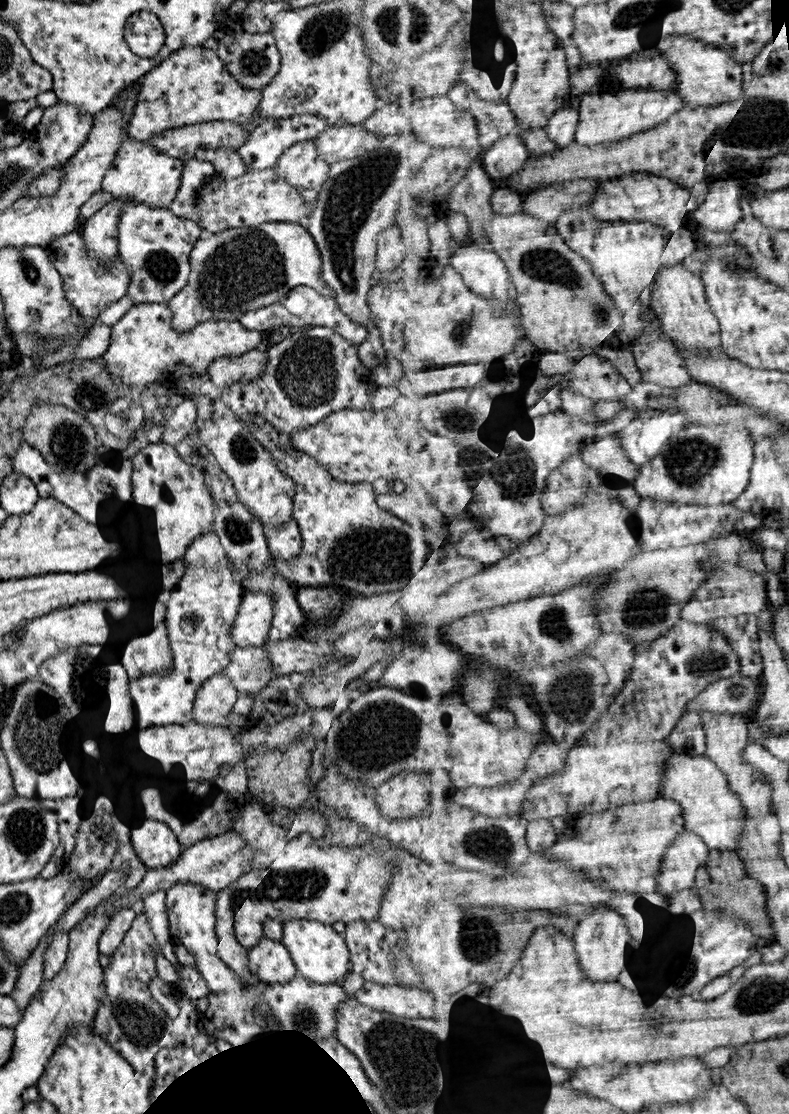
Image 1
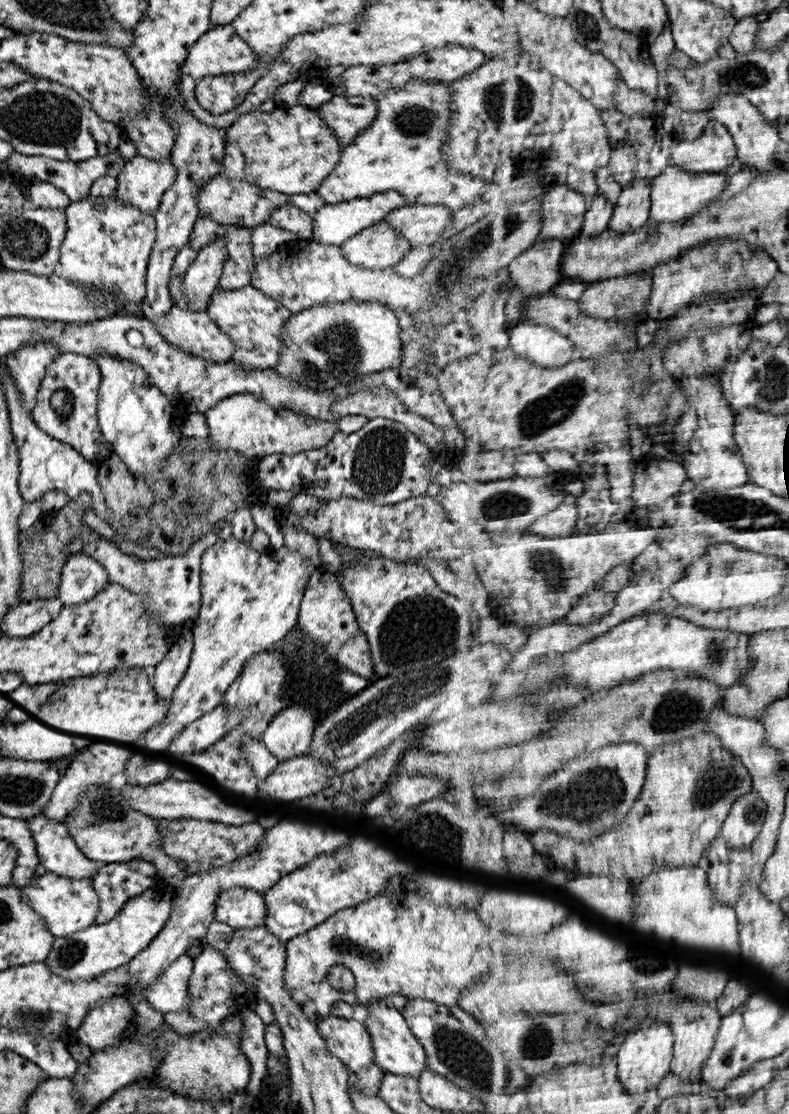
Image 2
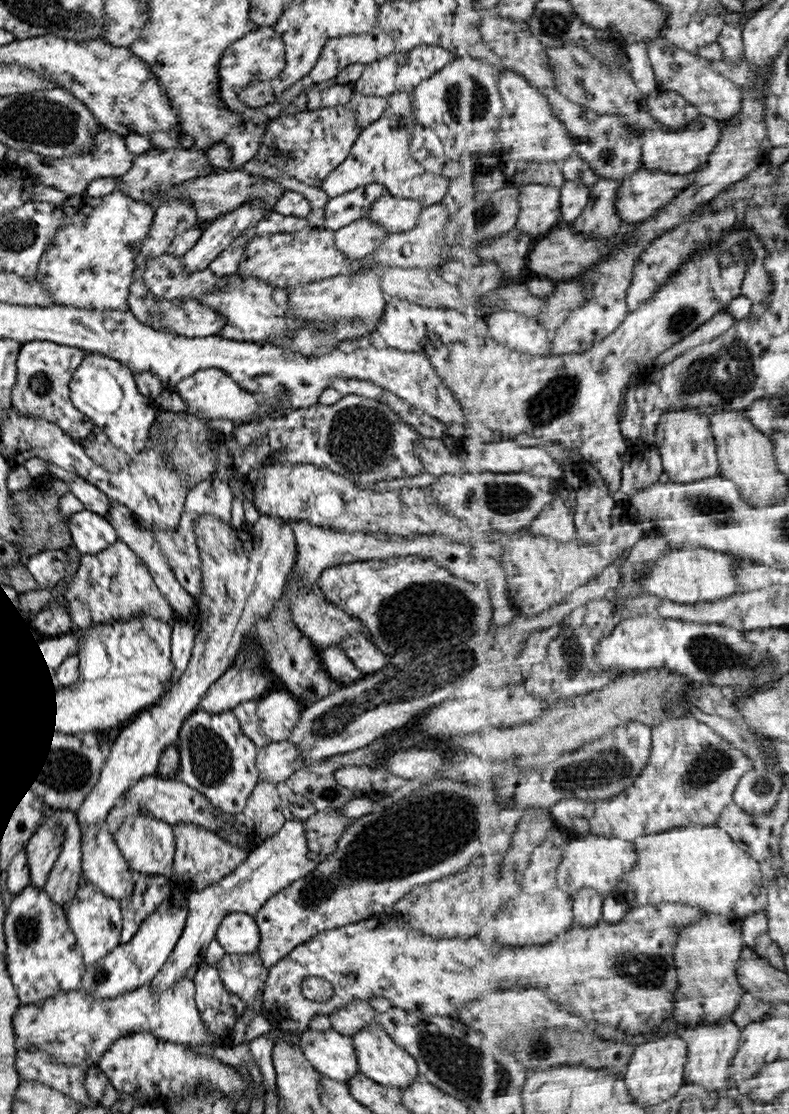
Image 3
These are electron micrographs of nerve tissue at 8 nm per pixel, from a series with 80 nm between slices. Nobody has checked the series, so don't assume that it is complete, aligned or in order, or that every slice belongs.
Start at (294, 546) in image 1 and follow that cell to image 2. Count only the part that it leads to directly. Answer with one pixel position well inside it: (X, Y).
(354, 653)

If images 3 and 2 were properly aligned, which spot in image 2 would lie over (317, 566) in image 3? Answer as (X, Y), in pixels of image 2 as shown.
(342, 580)

